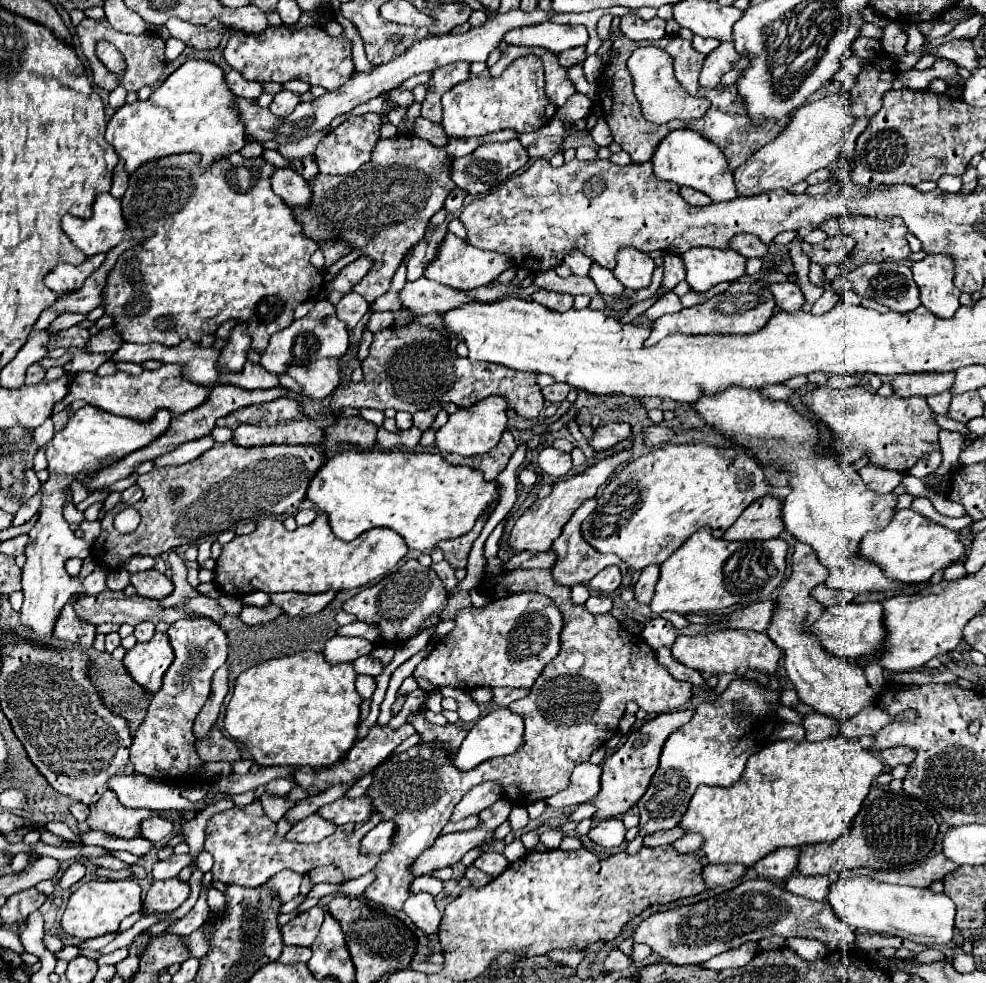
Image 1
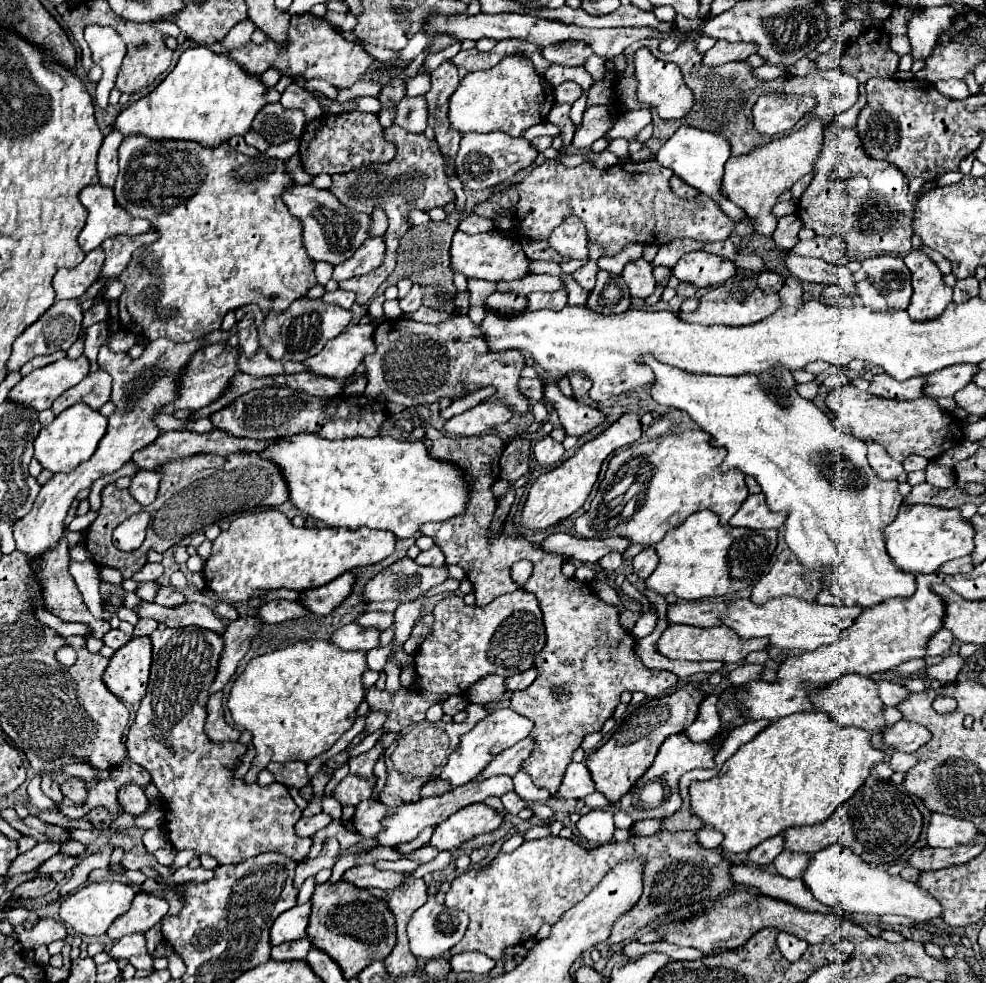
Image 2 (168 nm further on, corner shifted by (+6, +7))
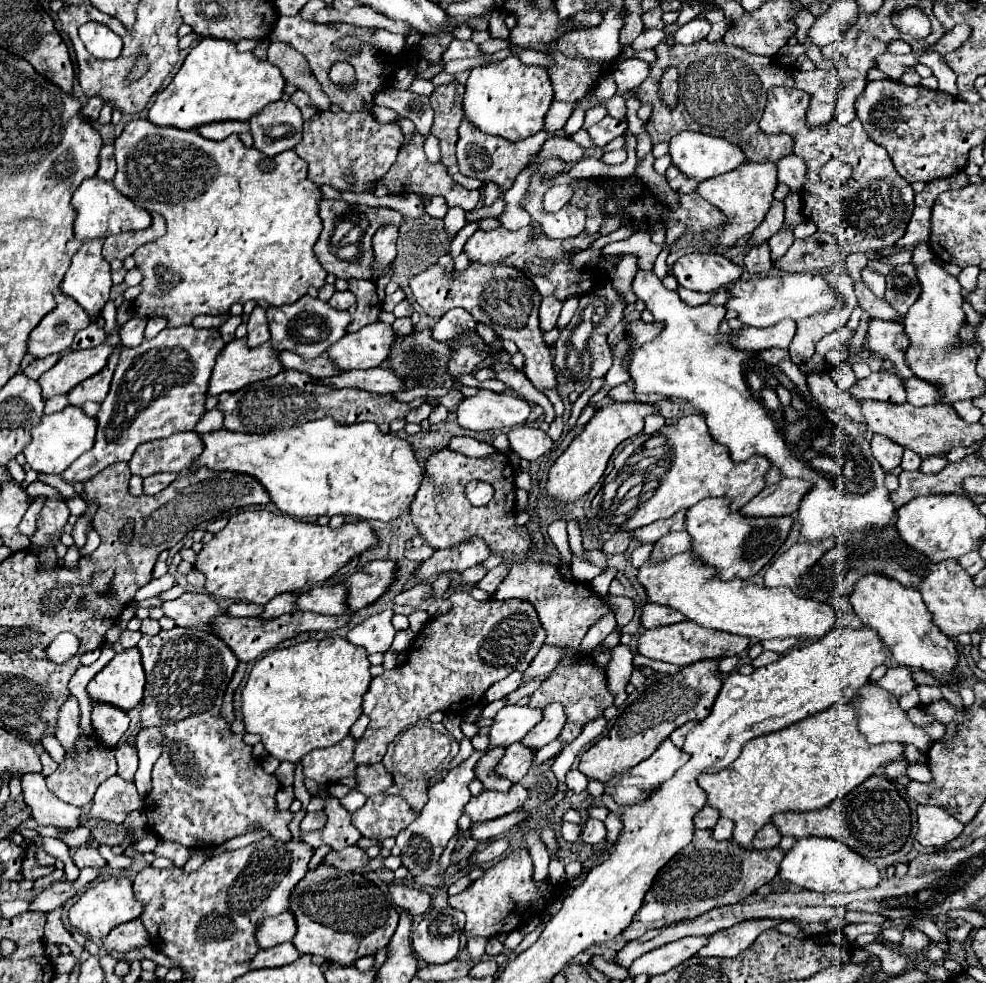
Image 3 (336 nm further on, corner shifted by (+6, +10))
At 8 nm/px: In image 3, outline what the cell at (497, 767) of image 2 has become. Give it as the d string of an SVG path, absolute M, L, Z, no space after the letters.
M550 703L550 705L544 709L542 721L522 739L522 743L524 743L526 747L540 749L540 747L548 745L550 741L554 741L554 739L560 735L564 723L566 723L566 713L564 713L562 705Z

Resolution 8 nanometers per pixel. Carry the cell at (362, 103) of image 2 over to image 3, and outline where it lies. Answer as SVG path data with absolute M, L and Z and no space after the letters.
M374 107L374 117L382 123L392 123L396 119L402 119L402 115L398 115L396 111L392 109L386 109L386 107Z

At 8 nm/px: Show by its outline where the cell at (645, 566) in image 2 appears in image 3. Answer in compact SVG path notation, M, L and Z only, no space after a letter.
M686 531L668 533L656 541L650 557L656 561L662 561L662 559L672 557L676 553L684 553L686 549L690 549L690 533L686 533Z

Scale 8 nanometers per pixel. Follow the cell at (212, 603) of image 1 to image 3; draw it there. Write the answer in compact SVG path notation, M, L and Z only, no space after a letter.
M238 601L238 603L232 603L232 605L228 607L228 615L230 615L230 617L260 617L262 609L264 609L262 605Z

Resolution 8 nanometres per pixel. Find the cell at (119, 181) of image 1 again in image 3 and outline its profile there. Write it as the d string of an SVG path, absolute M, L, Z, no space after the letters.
M104 145L100 151L100 169L98 169L98 177L112 181L116 173L116 161L114 161L114 145Z

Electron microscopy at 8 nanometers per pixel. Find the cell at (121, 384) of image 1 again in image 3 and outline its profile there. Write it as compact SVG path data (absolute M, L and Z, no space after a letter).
M234 339L232 343L228 343L222 351L222 355L216 359L214 371L212 371L212 379L210 379L210 387L208 387L208 395L220 395L220 393L232 393L242 389L244 385L250 385L254 381L262 381L268 377L274 377L282 371L282 365L278 365L278 351L270 345L270 341L266 341L260 347L248 347L246 339Z

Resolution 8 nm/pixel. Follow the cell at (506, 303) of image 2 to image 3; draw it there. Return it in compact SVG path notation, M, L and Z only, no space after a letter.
M470 261L462 273L450 273L434 263L430 269L410 279L410 289L416 303L428 317L438 319L446 311L462 307L472 313L476 323L490 327L502 339L512 339L518 345L518 351L524 355L524 375L534 383L534 387L540 391L556 387L552 351L546 343L542 343L542 331L538 325L538 305L542 295L526 273L514 269L512 265L478 265L474 261Z

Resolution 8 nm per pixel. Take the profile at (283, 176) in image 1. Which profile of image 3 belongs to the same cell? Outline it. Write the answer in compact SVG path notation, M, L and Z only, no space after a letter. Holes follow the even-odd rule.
M322 199L320 203L320 217L324 221L322 235L314 247L320 265L332 273L336 279L374 279L374 251L372 251L372 237L376 229L384 223L400 225L402 213L392 209L378 209L366 205L352 205L346 201L328 201ZM350 245L350 253L340 253L342 247Z

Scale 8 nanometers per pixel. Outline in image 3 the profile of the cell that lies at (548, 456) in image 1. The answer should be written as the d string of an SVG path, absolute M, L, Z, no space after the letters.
M528 425L510 429L508 443L510 443L510 449L524 461L536 461L538 457L548 453L554 445L552 439L544 431L528 427Z

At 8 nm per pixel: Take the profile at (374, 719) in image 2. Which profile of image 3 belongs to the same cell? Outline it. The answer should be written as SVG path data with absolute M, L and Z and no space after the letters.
M346 737L338 745L332 745L330 749L310 751L302 759L304 775L318 783L324 783L324 785L338 783L344 777L354 777L354 769L358 765L352 759L352 753L354 753L352 737Z

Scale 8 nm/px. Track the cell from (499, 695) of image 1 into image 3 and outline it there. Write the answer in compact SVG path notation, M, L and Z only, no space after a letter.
M542 645L538 655L530 663L530 667L526 669L524 677L532 679L532 677L538 677L538 675L554 671L558 661L564 657L564 653L566 653L566 649L558 649L558 645Z

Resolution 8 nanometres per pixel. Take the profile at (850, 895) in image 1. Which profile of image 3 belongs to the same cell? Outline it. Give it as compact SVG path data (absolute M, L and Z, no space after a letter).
M802 837L796 839L792 849L786 853L778 867L778 877L782 881L794 883L802 889L818 891L818 893L850 893L858 889L872 889L880 883L880 871L874 863L860 857L840 841L830 837Z

